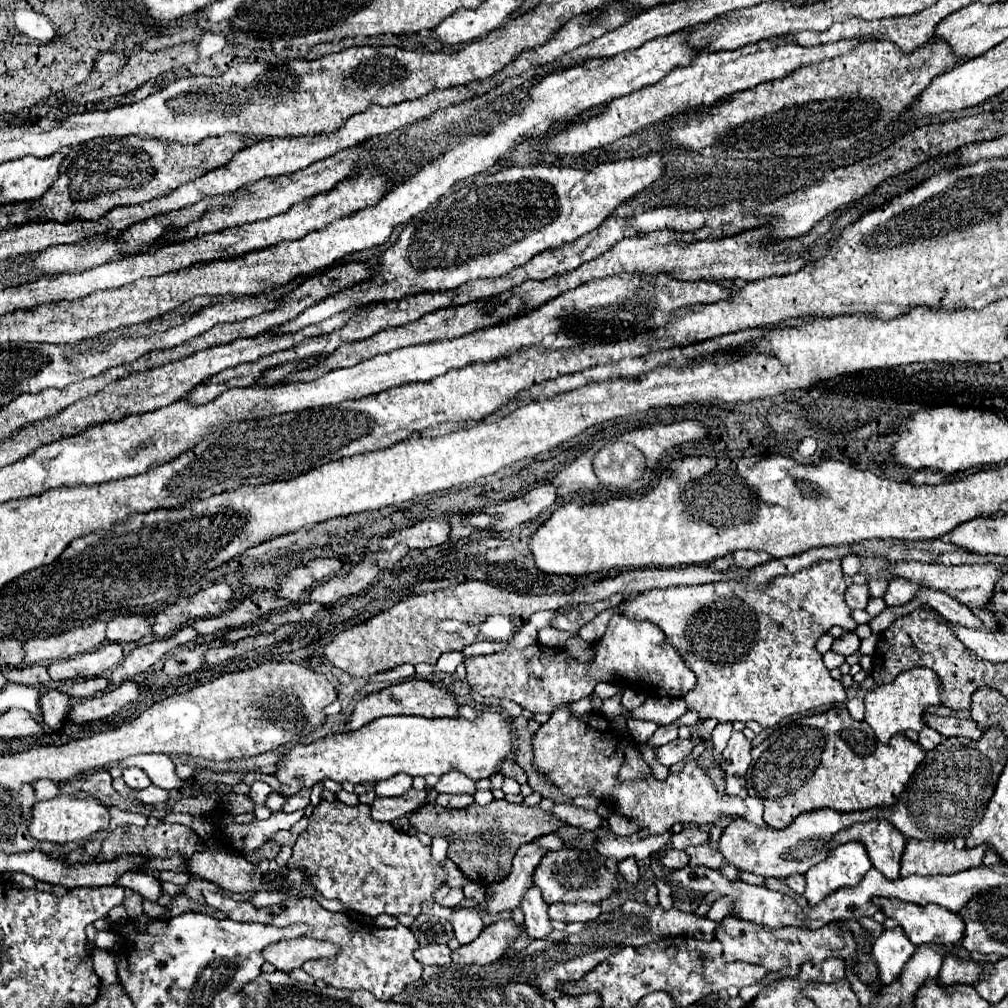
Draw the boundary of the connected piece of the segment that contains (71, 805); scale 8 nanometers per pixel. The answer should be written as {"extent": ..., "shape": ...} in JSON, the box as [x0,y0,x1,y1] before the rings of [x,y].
{"extent":[29,795,109,843],"shape":[[[59,795],[55,799],[39,801],[33,805],[33,819],[29,825],[31,835],[37,841],[51,841],[51,843],[71,843],[89,839],[93,833],[107,829],[109,825],[109,809],[101,805],[97,799],[79,799],[75,795]]]}

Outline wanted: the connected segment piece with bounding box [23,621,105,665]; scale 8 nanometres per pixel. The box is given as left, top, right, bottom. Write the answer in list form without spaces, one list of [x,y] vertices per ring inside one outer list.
[[[95,621],[89,627],[73,629],[69,633],[57,635],[57,637],[45,637],[45,639],[29,639],[23,643],[25,651],[25,665],[33,663],[53,663],[61,659],[69,659],[79,653],[89,653],[101,647],[105,641],[105,623]]]

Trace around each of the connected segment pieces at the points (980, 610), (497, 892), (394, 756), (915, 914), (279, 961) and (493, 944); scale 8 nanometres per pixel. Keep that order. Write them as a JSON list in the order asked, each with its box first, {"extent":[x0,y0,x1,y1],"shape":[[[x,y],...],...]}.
[{"extent":[889,563,1007,627],"shape":[[[891,563],[891,569],[889,569],[889,575],[895,577],[895,579],[907,579],[911,583],[917,583],[917,585],[923,585],[923,587],[929,587],[929,589],[935,589],[935,591],[943,591],[951,597],[955,597],[959,603],[971,607],[971,611],[987,625],[987,627],[995,627],[995,617],[993,613],[987,609],[989,601],[991,601],[991,595],[993,595],[993,587],[995,583],[999,581],[999,577],[1007,573],[1001,569],[1001,565],[997,563],[985,563],[985,565],[935,565],[935,563]]]},{"extent":[485,833,563,915],"shape":[[[557,833],[543,835],[535,841],[519,847],[519,851],[513,859],[511,875],[501,883],[491,885],[493,887],[493,899],[489,901],[489,907],[485,913],[497,915],[505,909],[519,907],[521,895],[525,893],[525,889],[529,889],[533,885],[533,871],[539,865],[541,857],[549,851],[559,851],[559,849],[563,849],[563,839]]]},{"extent":[275,713,511,795],"shape":[[[483,713],[475,721],[461,719],[461,717],[443,717],[443,719],[427,719],[427,717],[379,717],[357,731],[351,733],[337,733],[325,739],[313,741],[309,745],[295,745],[281,759],[277,761],[275,777],[281,783],[281,793],[295,795],[303,787],[313,787],[325,779],[333,779],[337,783],[349,781],[357,783],[377,783],[383,779],[393,777],[395,773],[415,775],[445,775],[449,771],[461,771],[469,779],[479,781],[491,777],[499,771],[499,761],[503,761],[511,751],[511,731],[509,723],[503,713]]]},{"extent":[875,897,965,945],"shape":[[[875,897],[875,905],[891,919],[897,919],[899,925],[903,927],[905,935],[911,939],[911,943],[915,945],[955,945],[963,939],[965,933],[965,923],[959,917],[959,913],[947,911],[939,905],[917,905],[917,903],[907,903],[907,901],[899,901],[899,899],[885,899],[885,897]]]},{"extent":[263,937,341,971],"shape":[[[297,937],[287,941],[277,941],[263,951],[263,959],[269,961],[279,971],[291,971],[295,967],[301,967],[309,959],[321,959],[321,957],[335,957],[341,951],[337,943],[331,941],[319,941],[311,937]]]},{"extent":[453,919,525,965],"shape":[[[513,919],[491,923],[491,927],[485,927],[475,941],[461,945],[457,951],[453,951],[453,963],[457,965],[493,963],[507,951],[507,947],[511,945],[511,939],[515,939],[517,935],[523,935],[523,931],[525,927],[515,923]]]}]

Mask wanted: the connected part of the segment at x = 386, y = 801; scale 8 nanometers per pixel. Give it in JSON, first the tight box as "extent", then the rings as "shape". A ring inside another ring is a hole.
{"extent":[371,791,427,821],"shape":[[[407,791],[401,797],[377,797],[371,805],[371,817],[375,821],[395,821],[401,815],[409,815],[427,803],[427,791]]]}

